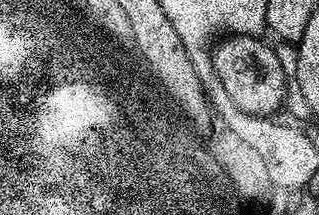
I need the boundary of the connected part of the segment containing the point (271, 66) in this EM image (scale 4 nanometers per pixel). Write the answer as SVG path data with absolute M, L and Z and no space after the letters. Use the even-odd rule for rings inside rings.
M242 33L222 36L216 45L211 53L211 69L216 80L221 81L224 90L243 111L261 118L272 118L273 112L287 101L287 70L279 61L276 48L272 44L269 46L261 37L248 37Z

